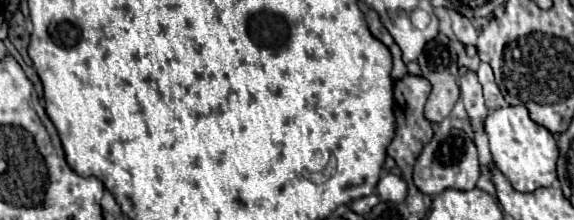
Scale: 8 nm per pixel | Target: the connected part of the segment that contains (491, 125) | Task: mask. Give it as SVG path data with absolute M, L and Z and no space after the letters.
M524 105L492 111L484 121L484 129L490 139L490 153L494 165L504 173L504 177L516 191L530 193L538 187L550 187L556 181L556 139L546 127L534 123L528 117L528 109Z

